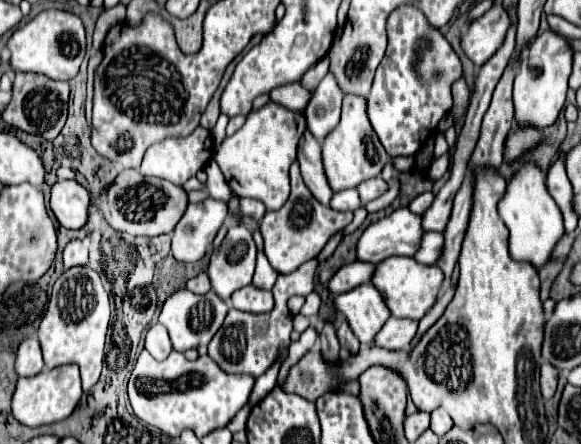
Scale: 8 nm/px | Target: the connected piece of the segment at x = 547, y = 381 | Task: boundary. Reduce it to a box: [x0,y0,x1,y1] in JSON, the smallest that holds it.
[541,362,557,400]

